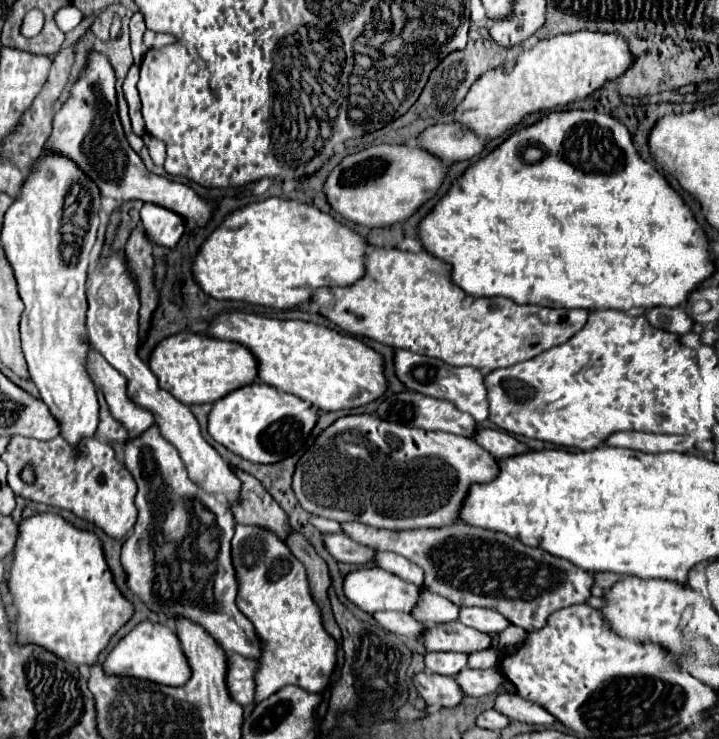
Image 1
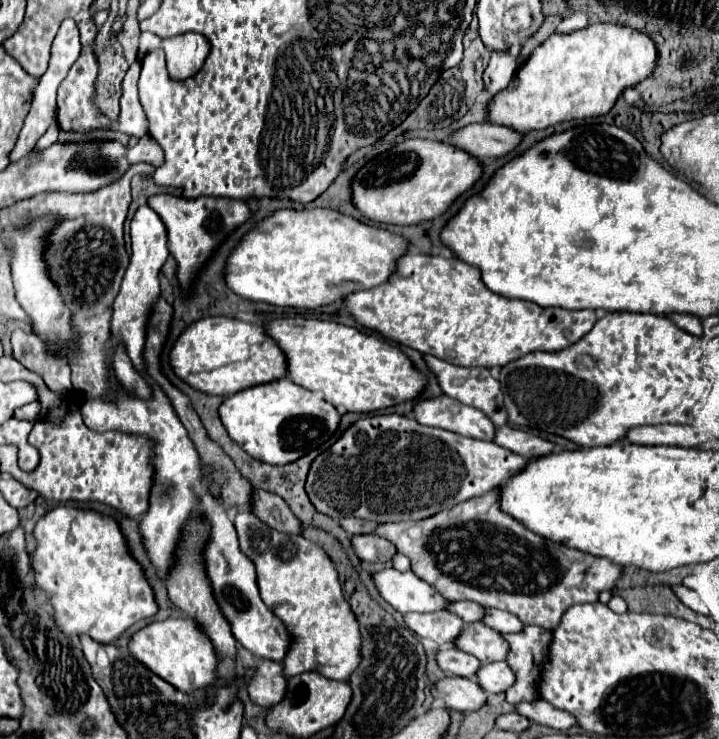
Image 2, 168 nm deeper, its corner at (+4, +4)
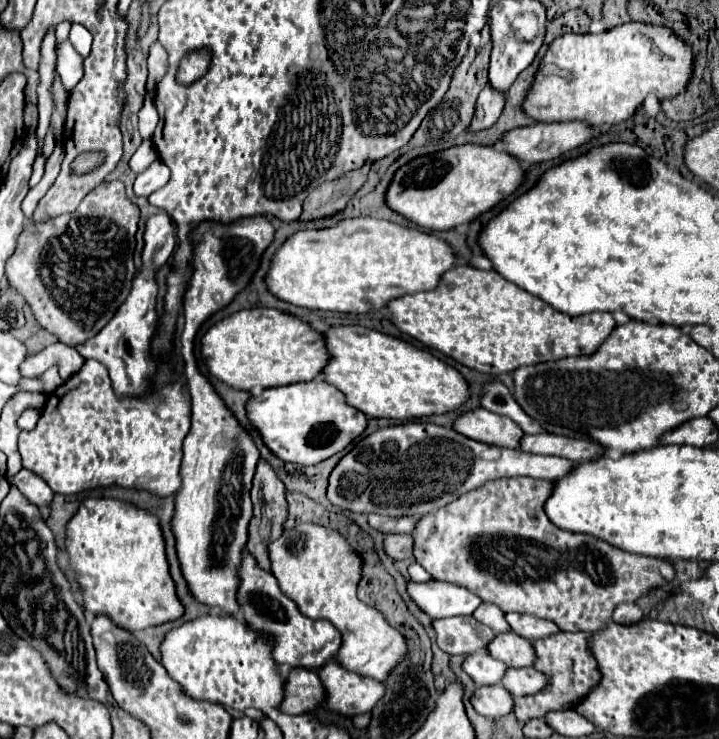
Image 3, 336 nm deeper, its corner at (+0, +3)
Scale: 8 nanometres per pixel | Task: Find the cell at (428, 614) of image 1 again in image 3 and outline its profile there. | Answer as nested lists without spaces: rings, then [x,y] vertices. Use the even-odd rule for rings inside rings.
[[[482,603],[482,605],[476,609],[474,617],[476,617],[480,623],[488,625],[490,629],[496,629],[498,633],[510,631],[510,627],[508,627],[508,623],[506,623],[506,619],[504,619],[504,611],[502,611],[500,607],[492,605],[492,603]]]

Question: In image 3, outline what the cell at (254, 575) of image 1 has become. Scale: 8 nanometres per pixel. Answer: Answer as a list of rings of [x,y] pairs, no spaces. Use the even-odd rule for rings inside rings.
[[[298,525],[286,529],[280,539],[272,541],[268,545],[268,555],[280,591],[298,605],[300,613],[310,619],[332,621],[332,625],[340,629],[342,645],[336,653],[336,663],[348,671],[384,681],[388,671],[406,655],[406,641],[400,631],[384,621],[378,609],[368,607],[356,597],[362,565],[356,551],[332,529],[320,525]]]

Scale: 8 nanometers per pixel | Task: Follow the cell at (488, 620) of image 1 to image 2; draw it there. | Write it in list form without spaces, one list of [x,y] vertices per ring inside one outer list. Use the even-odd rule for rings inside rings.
[[[490,608],[488,610],[488,616],[484,616],[482,620],[486,626],[494,628],[494,630],[500,630],[502,634],[508,634],[508,632],[520,632],[524,628],[524,624],[520,622],[518,616],[510,614],[510,612],[504,612],[504,610],[494,610]]]

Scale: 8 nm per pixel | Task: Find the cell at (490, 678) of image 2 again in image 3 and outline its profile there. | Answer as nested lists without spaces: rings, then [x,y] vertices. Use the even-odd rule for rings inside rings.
[[[522,667],[522,669],[508,669],[504,673],[502,687],[512,693],[512,697],[518,695],[534,695],[546,685],[546,677],[538,673],[534,667]]]

